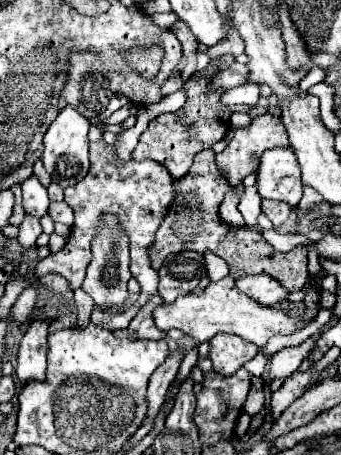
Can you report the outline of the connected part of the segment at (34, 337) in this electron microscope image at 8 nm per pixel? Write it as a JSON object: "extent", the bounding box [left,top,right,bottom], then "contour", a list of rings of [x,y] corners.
{"extent":[16,319,48,385],"contour":[[[42,319],[32,321],[28,333],[20,341],[16,375],[22,385],[30,381],[46,381],[46,353],[48,353],[48,323]]]}

